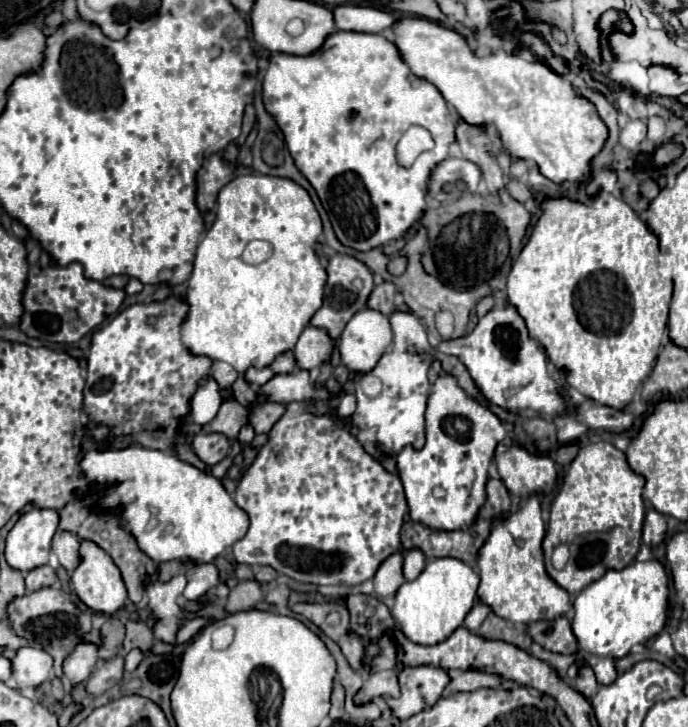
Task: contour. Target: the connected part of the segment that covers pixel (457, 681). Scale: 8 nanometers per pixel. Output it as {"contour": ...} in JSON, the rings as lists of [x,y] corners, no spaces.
{"contour":[[[463,671],[455,679],[451,679],[451,683],[445,687],[445,695],[459,691],[475,691],[479,687],[499,687],[499,685],[501,685],[501,677],[497,675],[483,671]]]}

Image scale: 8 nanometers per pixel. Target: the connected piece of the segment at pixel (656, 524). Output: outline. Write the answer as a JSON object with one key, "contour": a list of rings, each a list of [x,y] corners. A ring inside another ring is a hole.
{"contour":[[[647,509],[645,523],[643,523],[643,541],[647,545],[655,547],[655,545],[659,545],[665,539],[665,531],[667,531],[665,515],[661,515],[655,509]]]}

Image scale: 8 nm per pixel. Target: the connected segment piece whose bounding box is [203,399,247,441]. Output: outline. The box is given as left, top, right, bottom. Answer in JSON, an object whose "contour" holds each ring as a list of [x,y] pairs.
{"contour":[[[225,399],[217,417],[211,423],[203,425],[203,431],[223,433],[229,441],[233,441],[245,423],[247,423],[247,409],[239,405],[235,399]]]}

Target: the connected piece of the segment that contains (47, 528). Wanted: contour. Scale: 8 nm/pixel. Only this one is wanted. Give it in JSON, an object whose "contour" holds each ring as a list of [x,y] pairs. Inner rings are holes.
{"contour":[[[39,509],[23,513],[7,535],[5,559],[19,571],[31,571],[49,561],[51,539],[59,527],[55,509]]]}

